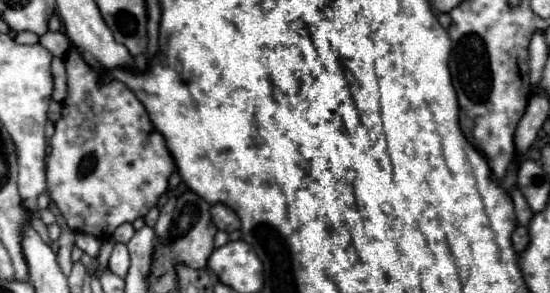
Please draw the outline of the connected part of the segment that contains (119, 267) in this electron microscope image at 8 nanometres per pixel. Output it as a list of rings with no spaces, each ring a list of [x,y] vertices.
[[[117,243],[111,257],[109,257],[109,271],[117,277],[125,277],[129,271],[129,251],[123,243]]]

